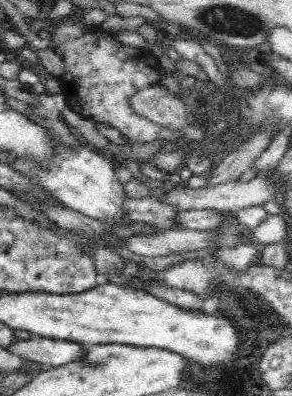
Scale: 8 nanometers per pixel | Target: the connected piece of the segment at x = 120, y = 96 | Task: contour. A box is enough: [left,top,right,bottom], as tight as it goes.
[52,19,180,143]

